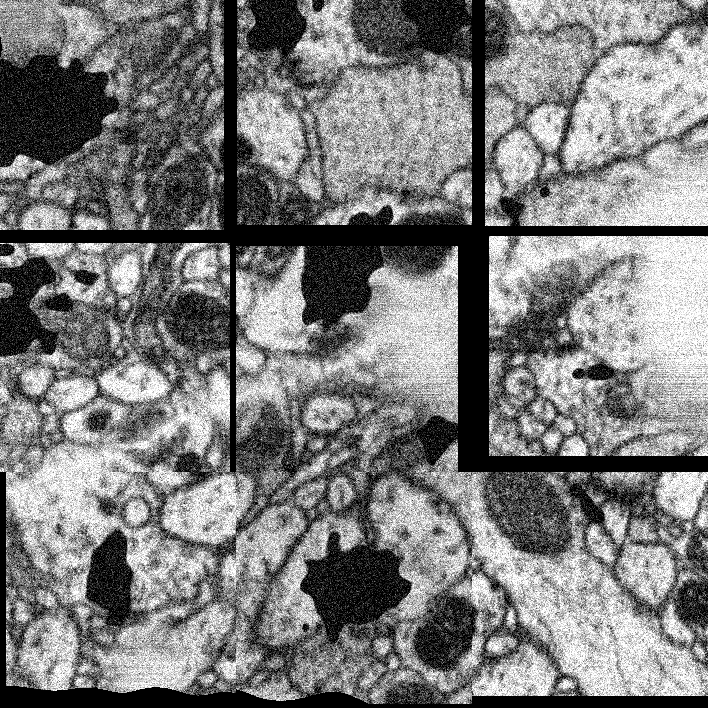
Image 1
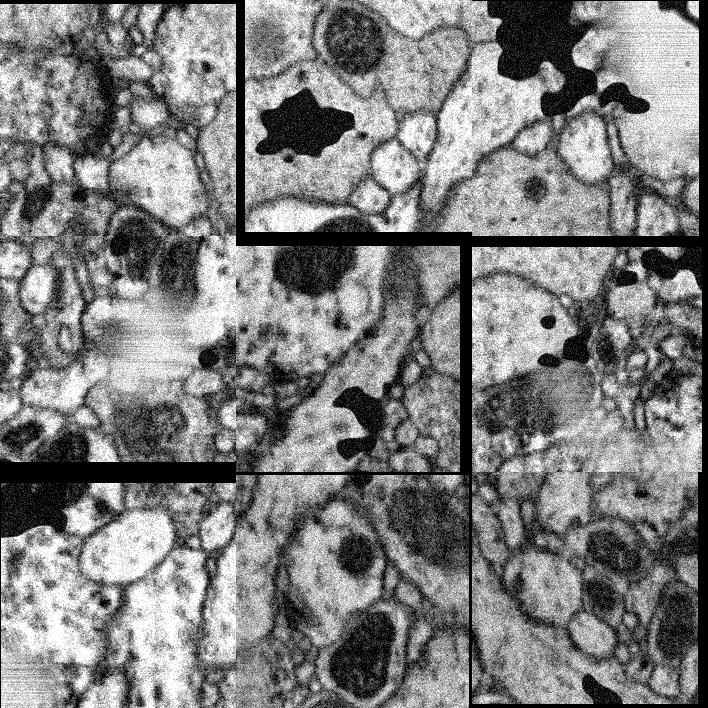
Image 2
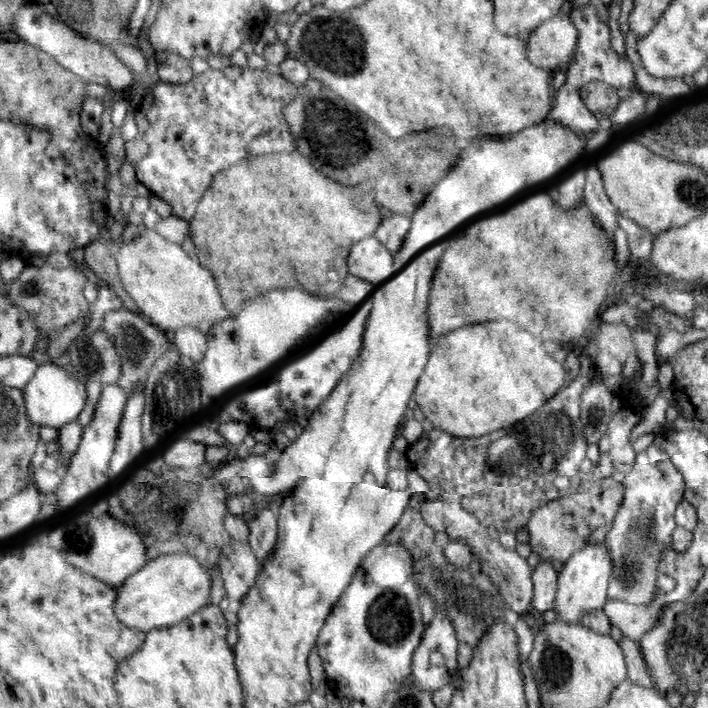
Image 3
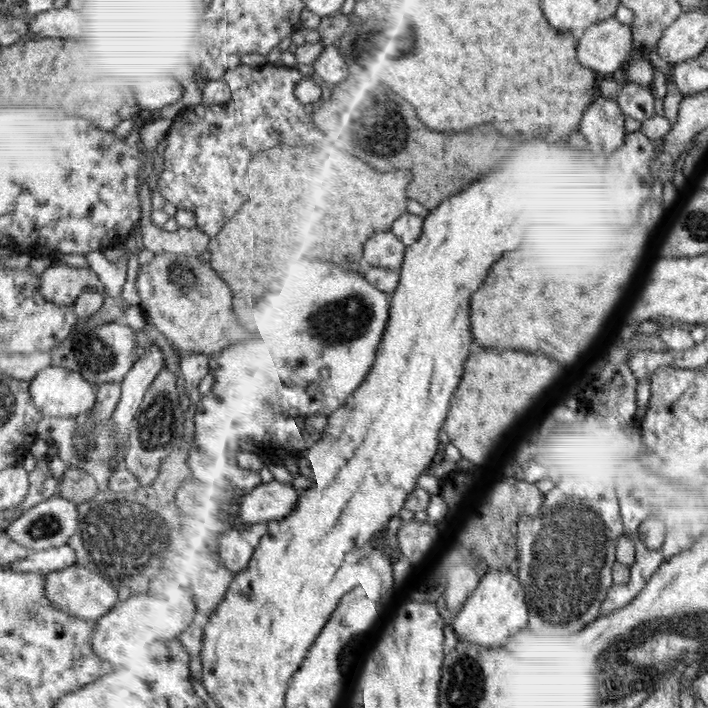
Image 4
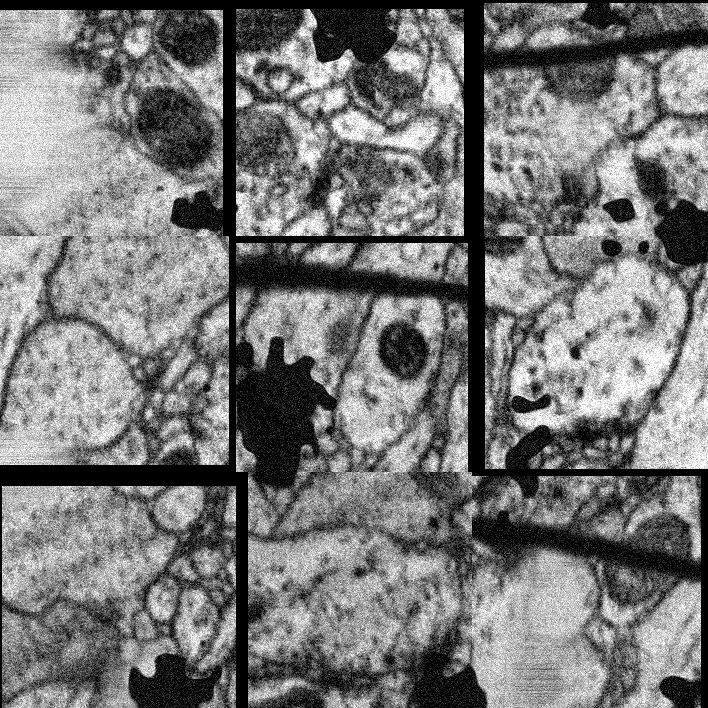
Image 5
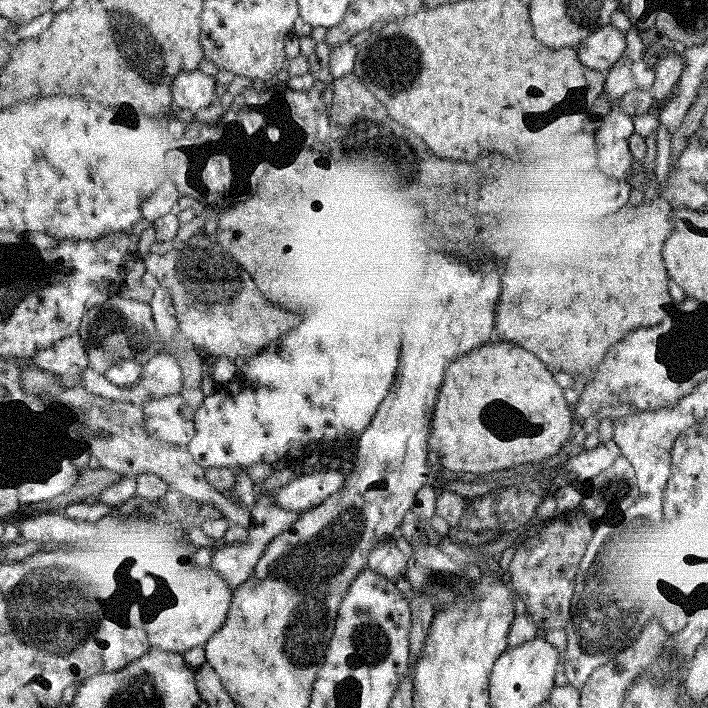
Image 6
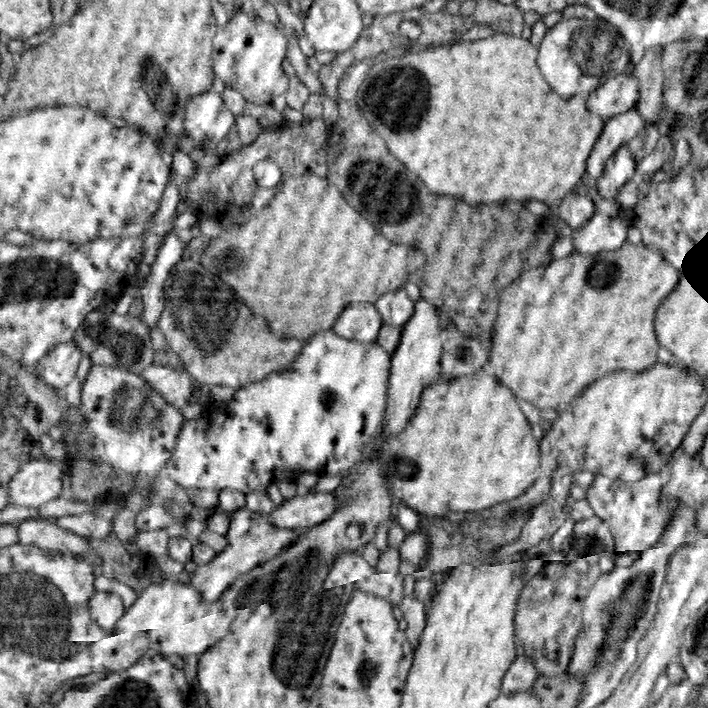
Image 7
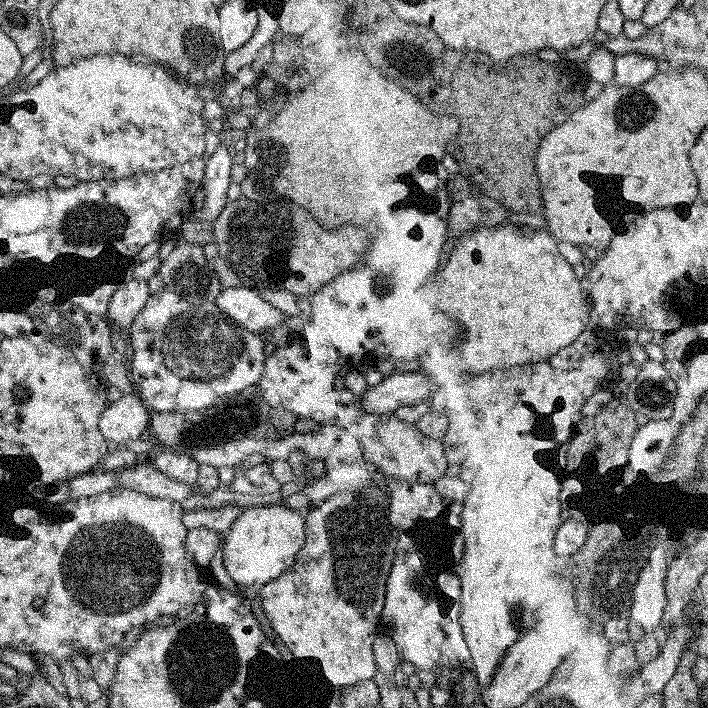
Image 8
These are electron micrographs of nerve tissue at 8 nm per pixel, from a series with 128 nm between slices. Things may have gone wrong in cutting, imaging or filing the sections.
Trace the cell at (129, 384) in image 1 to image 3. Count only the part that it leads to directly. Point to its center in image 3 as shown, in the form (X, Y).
(89, 473)

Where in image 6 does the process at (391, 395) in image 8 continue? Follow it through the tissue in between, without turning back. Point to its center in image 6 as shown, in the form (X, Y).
(306, 491)

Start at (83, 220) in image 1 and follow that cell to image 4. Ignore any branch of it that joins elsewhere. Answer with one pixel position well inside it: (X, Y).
(26, 368)

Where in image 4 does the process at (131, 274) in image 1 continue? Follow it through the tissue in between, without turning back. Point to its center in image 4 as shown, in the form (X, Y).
(58, 392)

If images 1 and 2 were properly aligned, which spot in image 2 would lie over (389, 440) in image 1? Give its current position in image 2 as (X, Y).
(286, 455)

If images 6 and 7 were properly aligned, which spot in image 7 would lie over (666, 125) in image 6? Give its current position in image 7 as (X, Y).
(662, 178)

